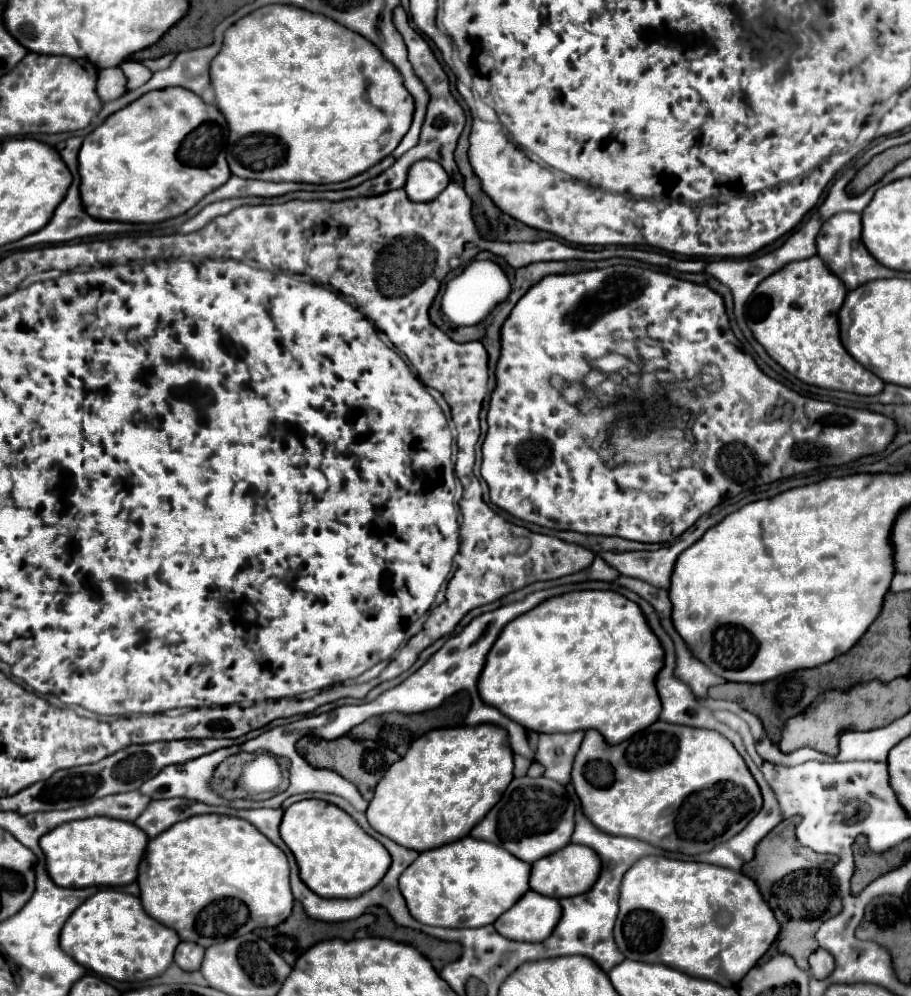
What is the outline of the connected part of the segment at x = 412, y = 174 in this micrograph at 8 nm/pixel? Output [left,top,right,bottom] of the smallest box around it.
[404,159,448,203]

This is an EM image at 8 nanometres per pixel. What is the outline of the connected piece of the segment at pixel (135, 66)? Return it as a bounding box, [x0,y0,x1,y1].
[120,61,152,91]

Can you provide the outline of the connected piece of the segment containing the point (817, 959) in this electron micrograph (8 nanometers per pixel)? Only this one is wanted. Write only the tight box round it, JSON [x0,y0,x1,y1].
[810,949,834,979]

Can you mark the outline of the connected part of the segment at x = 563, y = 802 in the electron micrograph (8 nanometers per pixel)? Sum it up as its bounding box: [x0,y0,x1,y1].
[472,777,574,863]

